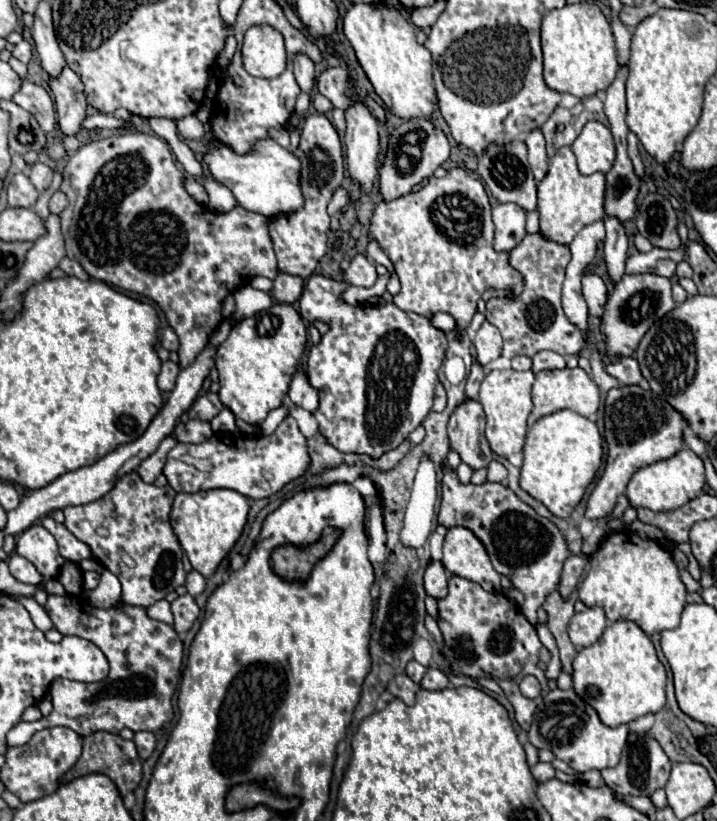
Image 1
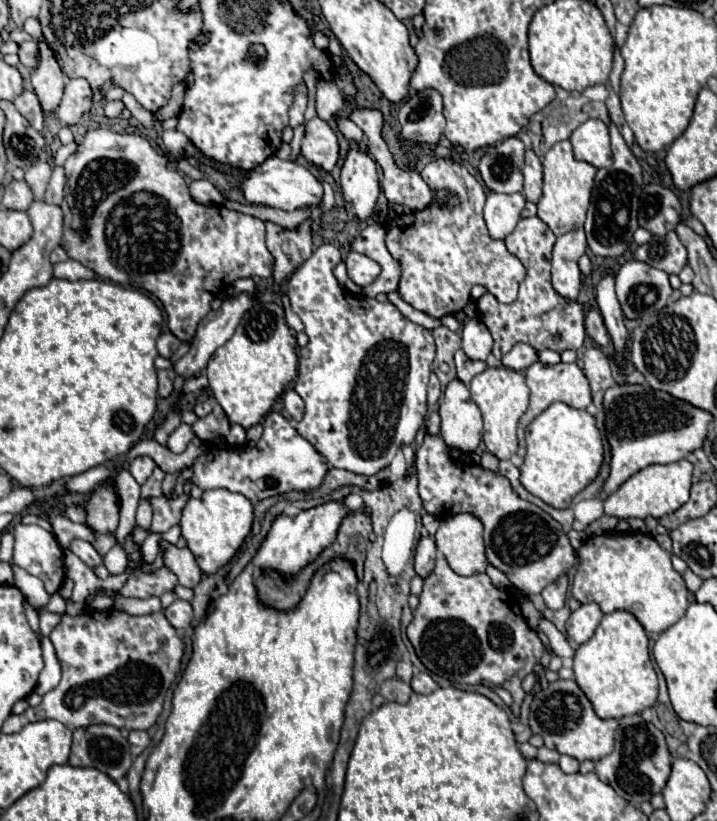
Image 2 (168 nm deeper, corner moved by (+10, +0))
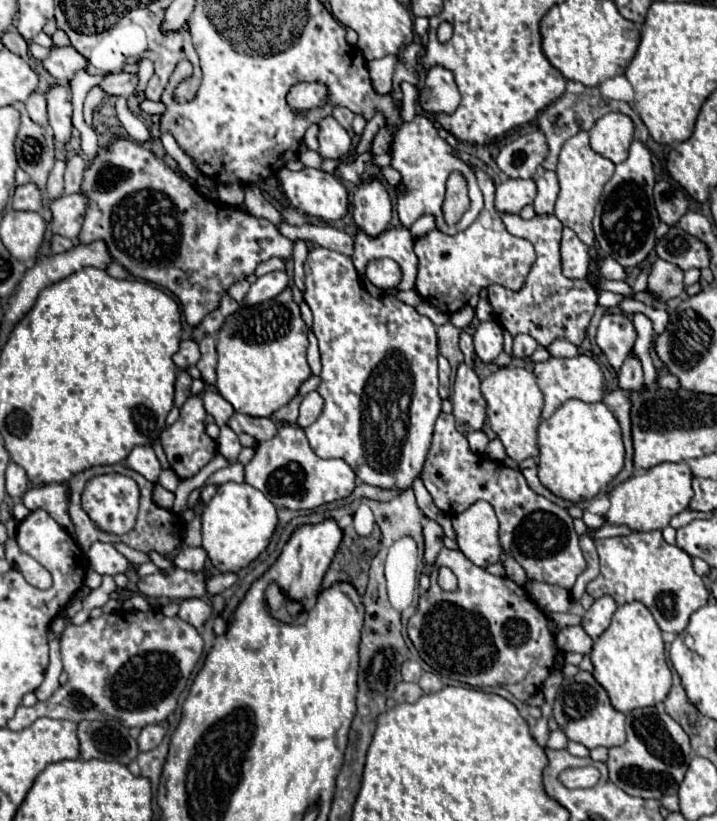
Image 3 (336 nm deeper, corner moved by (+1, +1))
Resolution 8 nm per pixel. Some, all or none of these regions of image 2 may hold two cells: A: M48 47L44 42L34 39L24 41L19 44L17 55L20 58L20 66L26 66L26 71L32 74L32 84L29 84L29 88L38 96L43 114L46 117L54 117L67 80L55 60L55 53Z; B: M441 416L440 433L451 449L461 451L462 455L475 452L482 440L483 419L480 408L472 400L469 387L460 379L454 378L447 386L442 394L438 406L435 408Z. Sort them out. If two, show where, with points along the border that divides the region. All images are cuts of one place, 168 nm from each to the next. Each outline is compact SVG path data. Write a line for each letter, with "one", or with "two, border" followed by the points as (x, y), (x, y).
A: two, border (38, 42), (38, 63), (35, 68), (29, 71)
B: one

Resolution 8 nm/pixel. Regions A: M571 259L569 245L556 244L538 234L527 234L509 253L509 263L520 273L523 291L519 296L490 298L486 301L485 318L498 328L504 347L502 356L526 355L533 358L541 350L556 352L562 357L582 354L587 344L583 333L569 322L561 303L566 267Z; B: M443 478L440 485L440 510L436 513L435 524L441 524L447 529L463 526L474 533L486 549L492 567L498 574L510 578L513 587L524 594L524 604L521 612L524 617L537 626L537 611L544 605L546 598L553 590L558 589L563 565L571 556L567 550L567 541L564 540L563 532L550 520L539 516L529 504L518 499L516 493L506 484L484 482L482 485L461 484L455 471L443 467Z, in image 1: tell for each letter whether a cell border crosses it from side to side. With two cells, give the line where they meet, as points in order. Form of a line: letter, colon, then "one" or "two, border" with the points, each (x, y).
A: one
B: one

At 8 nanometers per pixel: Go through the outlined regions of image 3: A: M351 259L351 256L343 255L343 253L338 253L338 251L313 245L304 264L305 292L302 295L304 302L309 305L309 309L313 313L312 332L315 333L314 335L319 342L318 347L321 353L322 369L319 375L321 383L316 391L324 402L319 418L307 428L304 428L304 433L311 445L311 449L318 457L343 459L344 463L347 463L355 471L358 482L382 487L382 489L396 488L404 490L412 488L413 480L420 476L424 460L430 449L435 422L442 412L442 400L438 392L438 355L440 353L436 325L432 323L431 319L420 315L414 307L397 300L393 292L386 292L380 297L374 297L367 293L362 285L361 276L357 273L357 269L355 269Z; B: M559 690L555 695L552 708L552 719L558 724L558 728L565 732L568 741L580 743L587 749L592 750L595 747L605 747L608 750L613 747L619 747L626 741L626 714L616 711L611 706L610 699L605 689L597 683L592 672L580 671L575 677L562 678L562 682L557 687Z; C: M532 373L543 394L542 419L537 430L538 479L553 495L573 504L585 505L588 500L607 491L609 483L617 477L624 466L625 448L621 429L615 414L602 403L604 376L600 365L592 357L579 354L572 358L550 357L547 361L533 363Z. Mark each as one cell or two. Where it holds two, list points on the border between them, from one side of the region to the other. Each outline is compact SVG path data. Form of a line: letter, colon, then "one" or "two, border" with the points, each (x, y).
A: one
B: one
C: two, border (601, 402), (585, 402), (579, 398), (569, 398), (562, 402), (546, 419), (542, 420)

